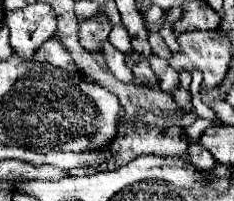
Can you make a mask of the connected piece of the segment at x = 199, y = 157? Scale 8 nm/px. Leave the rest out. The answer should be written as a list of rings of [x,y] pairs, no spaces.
[[[189,143],[187,155],[191,157],[191,165],[201,171],[211,171],[211,167],[217,165],[217,159],[201,143]]]

